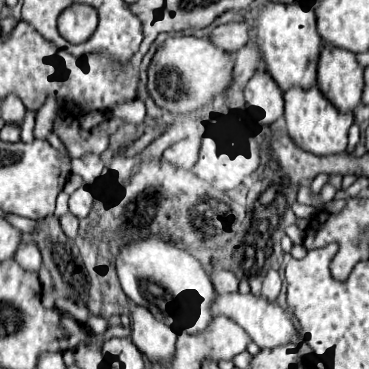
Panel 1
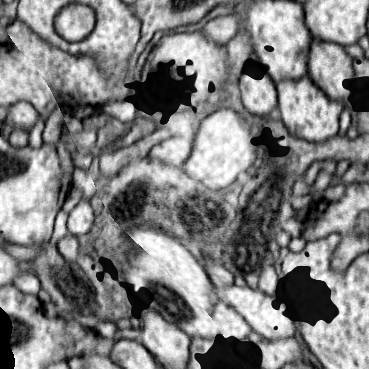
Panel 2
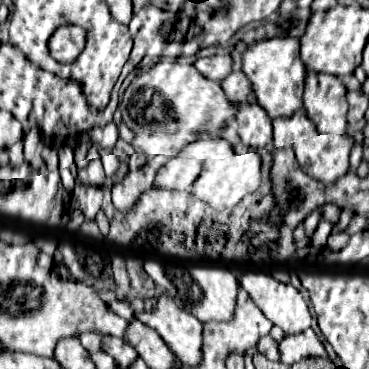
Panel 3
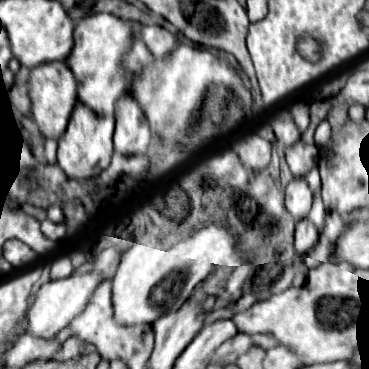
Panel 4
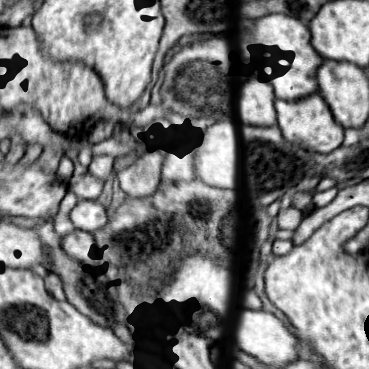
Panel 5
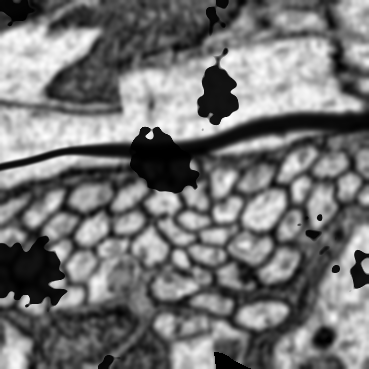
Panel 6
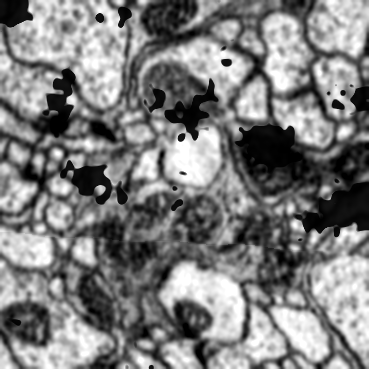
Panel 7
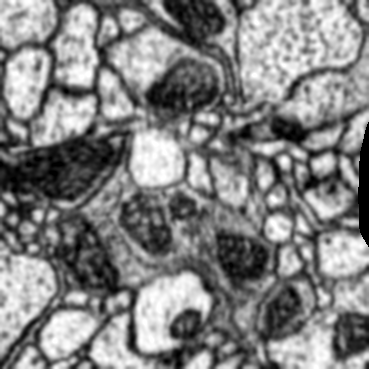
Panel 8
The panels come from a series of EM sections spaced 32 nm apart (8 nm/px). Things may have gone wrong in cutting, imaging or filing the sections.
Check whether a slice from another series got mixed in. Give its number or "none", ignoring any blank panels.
6

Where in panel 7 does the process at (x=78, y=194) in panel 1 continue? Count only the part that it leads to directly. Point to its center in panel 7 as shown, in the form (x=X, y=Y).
(x=59, y=215)

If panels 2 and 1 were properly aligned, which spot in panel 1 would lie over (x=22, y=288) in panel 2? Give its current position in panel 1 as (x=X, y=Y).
(x=25, y=263)

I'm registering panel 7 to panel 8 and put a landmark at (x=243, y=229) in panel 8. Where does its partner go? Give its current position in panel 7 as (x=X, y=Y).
(x=93, y=217)

